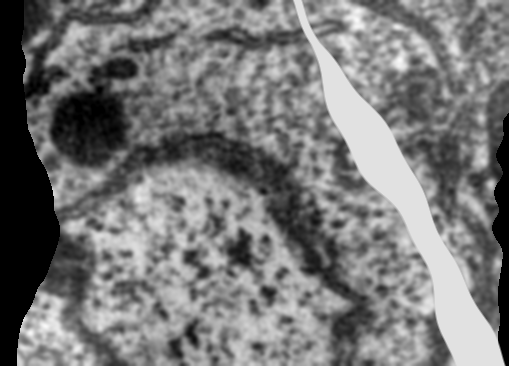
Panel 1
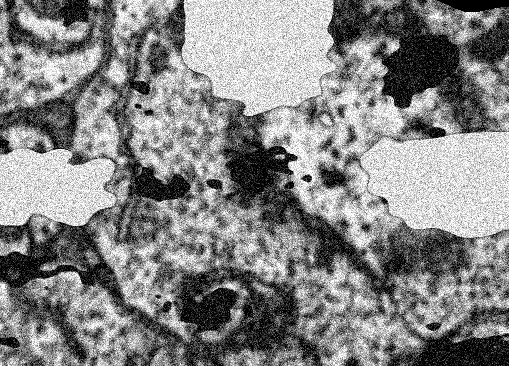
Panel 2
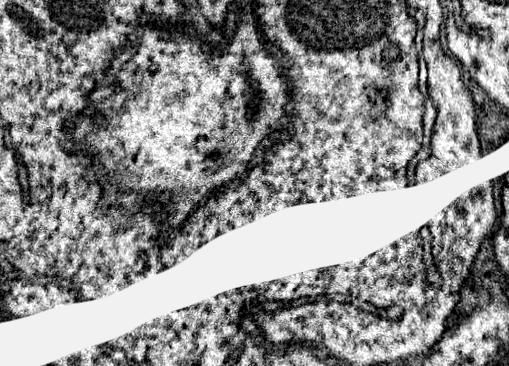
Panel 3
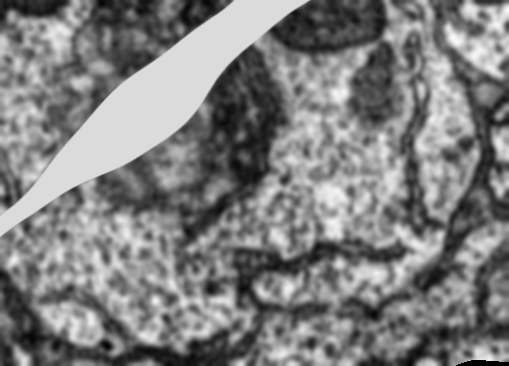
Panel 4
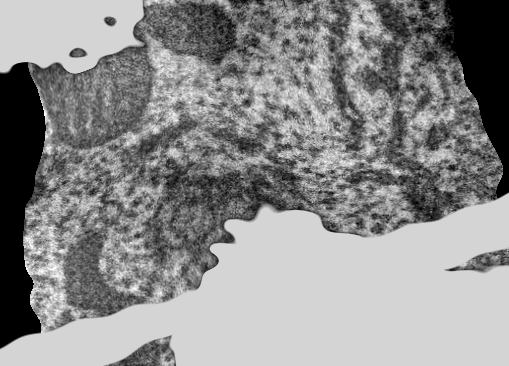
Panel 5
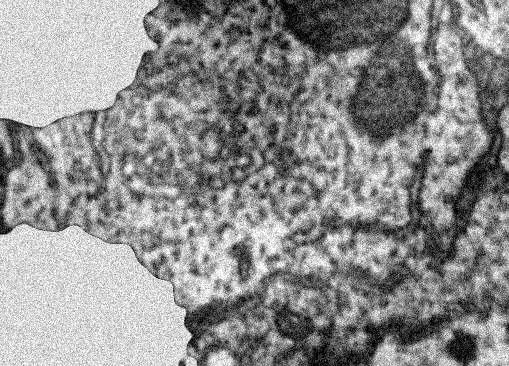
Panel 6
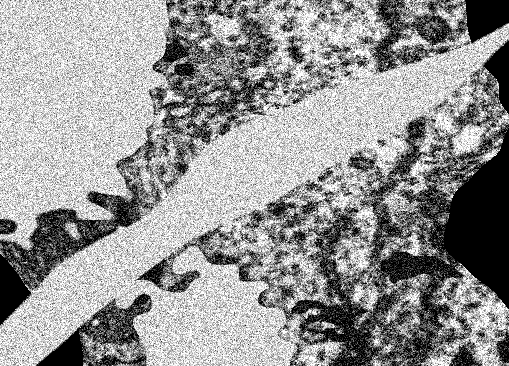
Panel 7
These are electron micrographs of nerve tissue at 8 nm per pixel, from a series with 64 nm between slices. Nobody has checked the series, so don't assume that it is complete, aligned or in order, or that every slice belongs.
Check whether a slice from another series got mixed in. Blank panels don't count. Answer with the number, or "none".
none

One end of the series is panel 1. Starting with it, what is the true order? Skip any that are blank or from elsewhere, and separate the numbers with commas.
1, 2, 3, 4, 5, 6, 7

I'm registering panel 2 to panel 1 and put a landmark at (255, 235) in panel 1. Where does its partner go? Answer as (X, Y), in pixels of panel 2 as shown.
(317, 192)

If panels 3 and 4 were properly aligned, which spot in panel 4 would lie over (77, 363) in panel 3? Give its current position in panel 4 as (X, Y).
(82, 343)

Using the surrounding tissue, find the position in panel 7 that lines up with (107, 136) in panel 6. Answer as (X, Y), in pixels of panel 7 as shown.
(206, 2)

